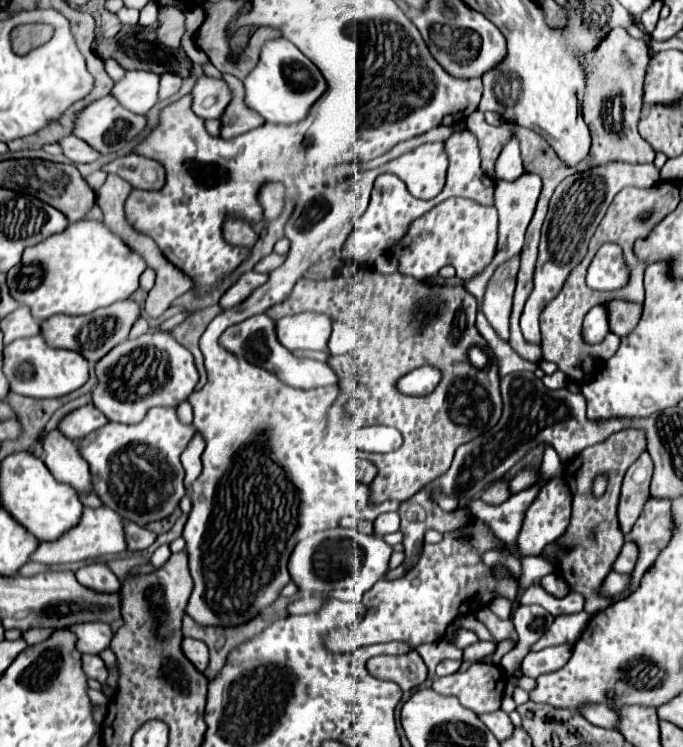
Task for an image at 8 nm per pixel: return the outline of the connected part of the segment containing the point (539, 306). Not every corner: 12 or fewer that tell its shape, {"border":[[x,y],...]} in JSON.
{"border":[[607,162],[567,176],[543,222],[533,290],[521,314],[539,344],[539,314],[613,196],[661,180],[653,164]]}

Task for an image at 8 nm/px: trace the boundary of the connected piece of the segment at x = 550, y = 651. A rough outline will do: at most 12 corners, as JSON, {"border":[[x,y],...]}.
{"border":[[571,644],[529,652],[521,662],[523,674],[561,668],[571,658]]}

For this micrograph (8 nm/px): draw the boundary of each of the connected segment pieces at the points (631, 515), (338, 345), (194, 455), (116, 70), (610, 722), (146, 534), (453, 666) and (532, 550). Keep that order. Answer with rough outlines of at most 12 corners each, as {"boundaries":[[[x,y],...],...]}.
{"boundaries":[[[643,452],[625,472],[619,528],[629,534],[649,496],[653,462]],[[333,320],[329,338],[331,354],[355,348],[359,332],[345,322]],[[203,436],[189,440],[181,454],[187,472],[185,484],[193,482],[201,472],[201,456],[205,448]],[[113,60],[104,61],[105,71],[113,81],[125,75],[125,70]],[[581,704],[579,714],[613,728],[617,714],[607,704]],[[125,520],[129,550],[145,550],[157,538],[151,530]],[[443,660],[437,676],[449,676],[461,668],[459,660]],[[545,482],[523,516],[521,556],[541,554],[569,526],[571,492]]]}

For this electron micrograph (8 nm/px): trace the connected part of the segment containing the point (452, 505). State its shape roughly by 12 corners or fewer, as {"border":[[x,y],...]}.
{"border":[[439,490],[431,495],[445,512],[453,512],[459,507],[456,498]]}

